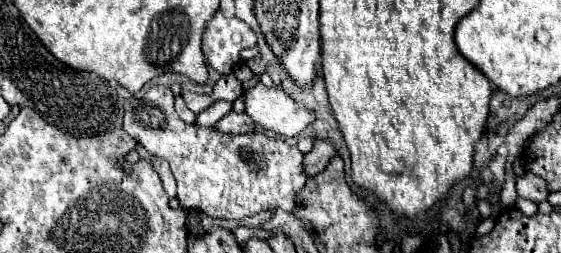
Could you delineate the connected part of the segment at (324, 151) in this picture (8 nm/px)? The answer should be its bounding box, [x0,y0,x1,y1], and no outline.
[304,140,336,176]

